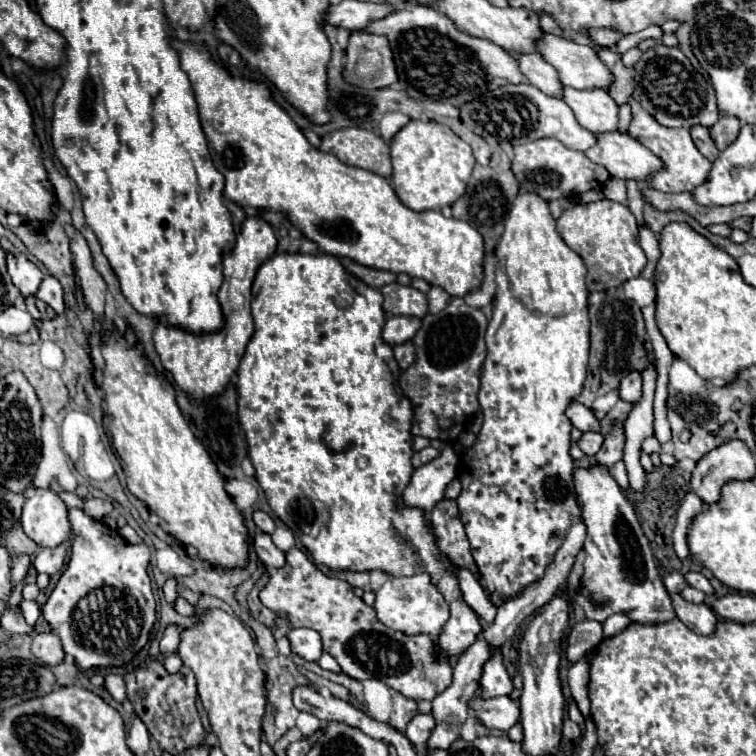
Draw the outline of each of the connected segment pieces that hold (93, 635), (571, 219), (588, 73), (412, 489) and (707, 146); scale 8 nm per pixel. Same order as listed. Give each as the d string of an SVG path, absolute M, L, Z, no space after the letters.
M71 508L69 520L73 528L73 546L67 570L59 578L55 590L43 606L43 618L51 624L53 632L61 638L65 654L71 654L75 662L83 668L97 666L127 666L133 656L147 644L149 632L155 624L155 596L151 590L151 580L147 574L149 548L147 544L129 544L115 530L99 520L93 520L83 510Z
M599 200L591 204L575 204L557 220L557 232L563 242L577 252L587 266L587 290L605 292L629 278L641 274L647 258L637 240L637 222L625 204Z
M541 34L539 40L535 40L535 48L537 52L543 56L543 60L547 60L559 74L561 82L565 86L571 88L579 88L579 90L591 90L591 88L609 88L613 82L613 74L609 72L609 68L599 60L597 52L591 46L581 46L575 44L563 36L555 36L555 34Z
M447 444L435 460L419 466L403 492L405 504L431 512L433 506L443 500L447 484L455 478L457 460L455 446Z
M695 126L695 128L691 128L691 138L693 138L697 150L699 150L709 162L713 162L713 160L719 156L719 150L717 150L717 146L713 144L713 140L711 140L711 136L709 136L709 130L707 130L705 126Z

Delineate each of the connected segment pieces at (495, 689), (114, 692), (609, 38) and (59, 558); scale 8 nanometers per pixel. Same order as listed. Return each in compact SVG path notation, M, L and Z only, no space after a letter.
M499 648L491 652L491 658L483 666L483 674L479 680L481 692L479 698L493 698L493 696L509 696L513 690L511 678L503 664L503 654Z
M107 674L105 676L105 688L117 702L125 702L127 700L125 682L123 682L123 678L119 674Z
M587 28L587 30L583 30L583 34L589 36L597 46L607 46L607 48L613 48L619 41L619 38L625 36L621 32L609 30L609 28Z
M63 544L57 546L57 548L43 548L35 558L33 558L33 566L39 574L57 574L63 566L63 560L65 560L65 548Z

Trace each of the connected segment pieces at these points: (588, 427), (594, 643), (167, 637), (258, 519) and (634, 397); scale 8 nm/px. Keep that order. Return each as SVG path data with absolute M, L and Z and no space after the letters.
M573 402L567 408L567 416L573 422L573 426L579 428L581 432L599 432L599 428L601 428L601 424L595 418L593 410L587 408L587 406L583 406L583 404L579 404L579 402Z
M583 620L571 628L571 634L567 638L567 660L579 662L589 650L597 648L603 640L603 628L599 622Z
M169 624L161 638L161 654L173 654L177 652L177 646L179 646L179 628L175 624Z
M257 510L257 512L253 514L253 520L255 520L255 524L257 524L257 528L259 528L261 532L265 532L265 534L273 534L273 532L275 532L275 522L271 520L269 514Z
M631 372L621 380L619 396L621 400L631 402L631 404L637 404L641 400L641 374L639 372Z

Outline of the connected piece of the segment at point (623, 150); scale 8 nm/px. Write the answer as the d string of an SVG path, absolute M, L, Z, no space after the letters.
M599 132L597 142L585 152L589 160L609 170L613 178L645 180L659 170L663 162L637 140L619 132Z

